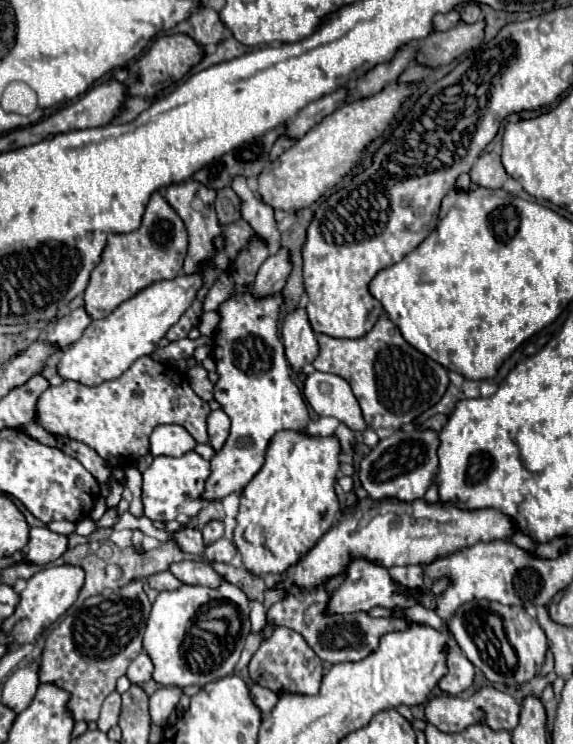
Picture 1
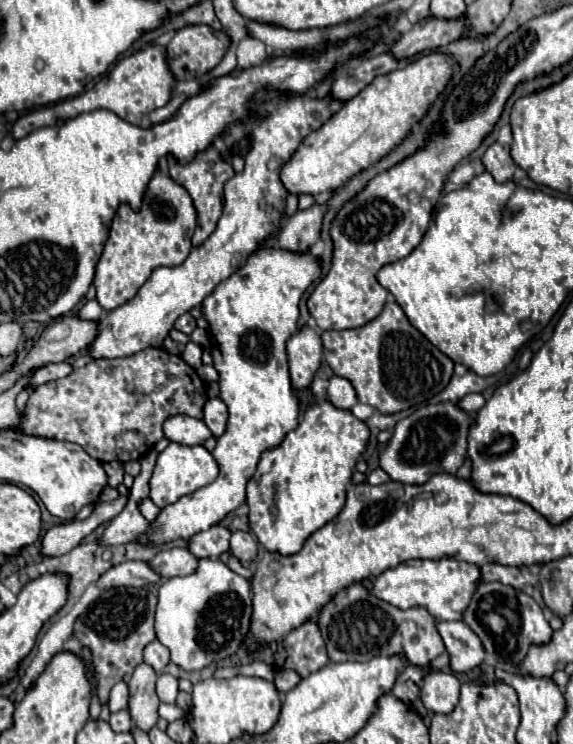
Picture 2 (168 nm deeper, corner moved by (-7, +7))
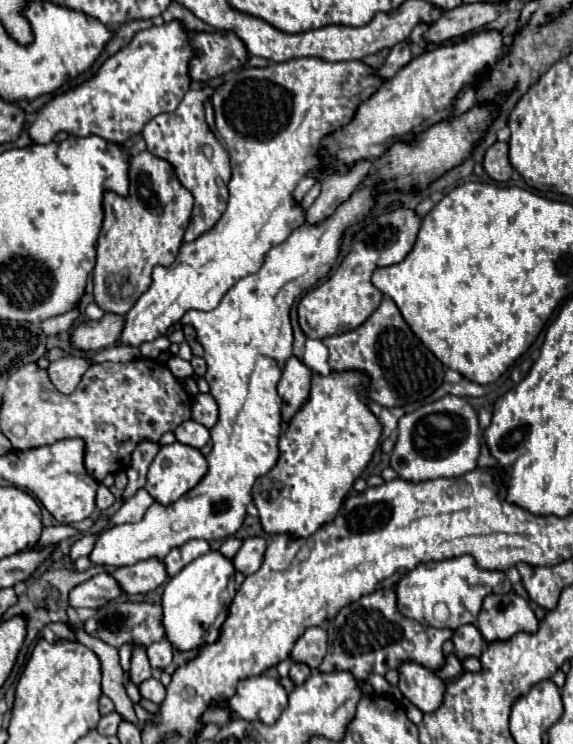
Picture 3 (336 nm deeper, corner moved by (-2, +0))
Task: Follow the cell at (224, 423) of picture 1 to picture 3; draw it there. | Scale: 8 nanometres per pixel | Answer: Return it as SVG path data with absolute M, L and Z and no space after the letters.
M199 393L195 397L195 401L193 401L193 419L197 423L201 423L203 427L207 427L207 429L211 429L217 423L219 411L217 411L217 403L211 395Z

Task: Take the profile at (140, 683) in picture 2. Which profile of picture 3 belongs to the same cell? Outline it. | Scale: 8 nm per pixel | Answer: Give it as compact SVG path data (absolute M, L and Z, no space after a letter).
M135 647L131 655L131 681L139 687L139 683L143 683L149 677L151 677L151 667L145 655L145 647Z

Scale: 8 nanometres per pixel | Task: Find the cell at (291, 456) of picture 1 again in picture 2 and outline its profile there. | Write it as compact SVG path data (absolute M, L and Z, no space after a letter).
M312 398L300 424L292 432L288 432L288 436L278 448L262 454L256 472L248 482L246 488L246 502L250 506L248 518L250 528L258 538L260 546L264 546L270 552L280 552L284 556L296 554L312 532L334 520L346 502L346 486L352 478L358 458L364 454L368 446L368 438L370 430L366 422L358 420L350 410L336 408L330 400Z

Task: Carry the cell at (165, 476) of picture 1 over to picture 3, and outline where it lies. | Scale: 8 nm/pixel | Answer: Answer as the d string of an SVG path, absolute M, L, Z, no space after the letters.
M171 443L159 449L159 453L155 455L149 473L147 473L147 493L161 505L169 507L171 503L175 503L177 499L181 499L189 489L193 489L203 477L207 475L207 461L201 455L199 449L183 445L183 443Z

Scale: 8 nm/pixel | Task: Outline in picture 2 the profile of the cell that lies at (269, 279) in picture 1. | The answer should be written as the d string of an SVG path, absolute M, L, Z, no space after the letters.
M314 204L308 210L298 210L294 216L286 218L280 230L278 244L290 252L306 252L320 238L322 218L326 214L326 204Z

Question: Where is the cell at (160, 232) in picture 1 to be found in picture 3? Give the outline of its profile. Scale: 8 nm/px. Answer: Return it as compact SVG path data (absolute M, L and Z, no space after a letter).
M149 151L131 157L129 179L129 197L119 197L113 191L105 193L105 221L97 243L97 265L93 269L95 303L103 311L117 315L125 315L139 295L149 289L155 265L169 267L175 261L193 209L193 197L177 181L173 167Z

